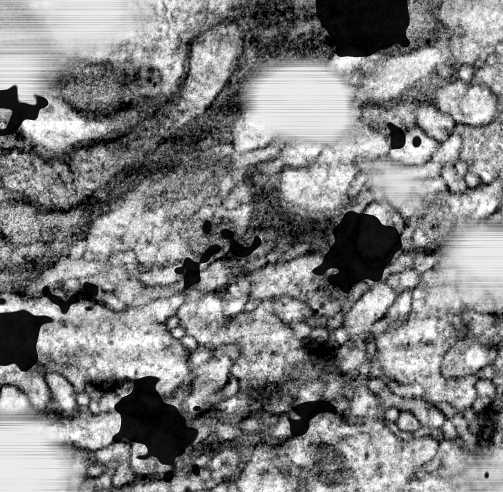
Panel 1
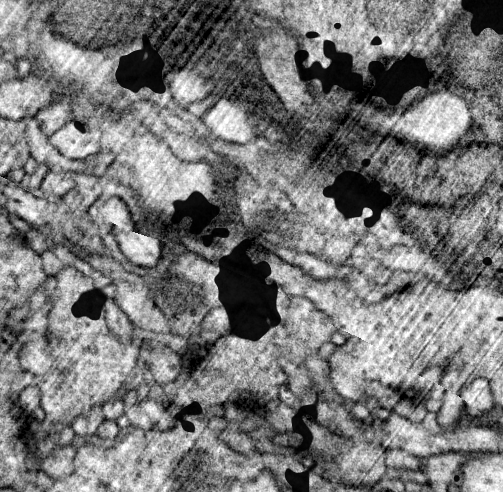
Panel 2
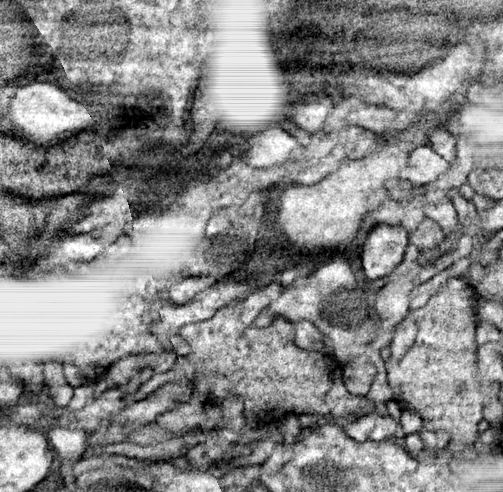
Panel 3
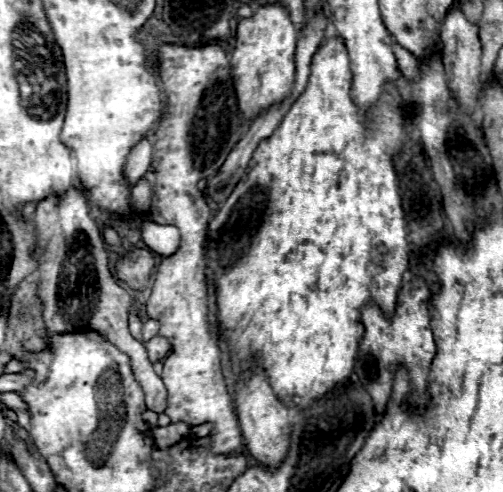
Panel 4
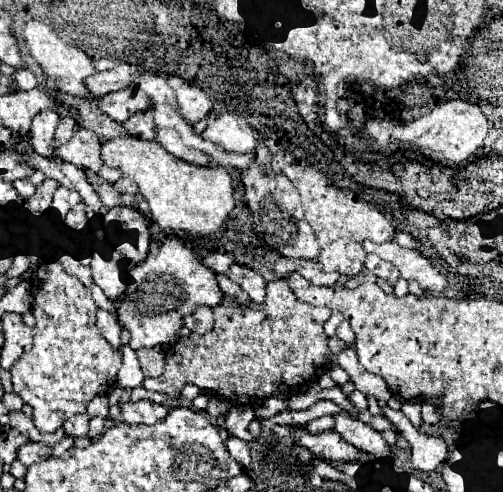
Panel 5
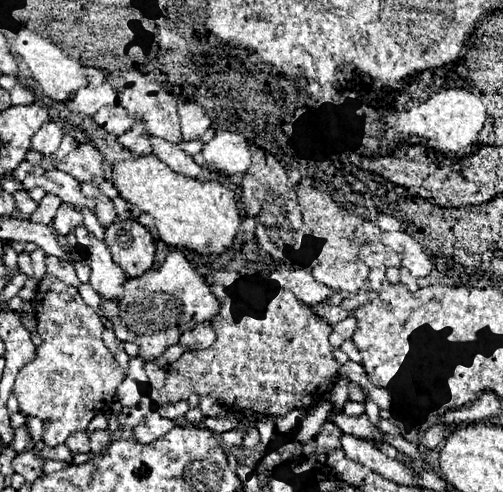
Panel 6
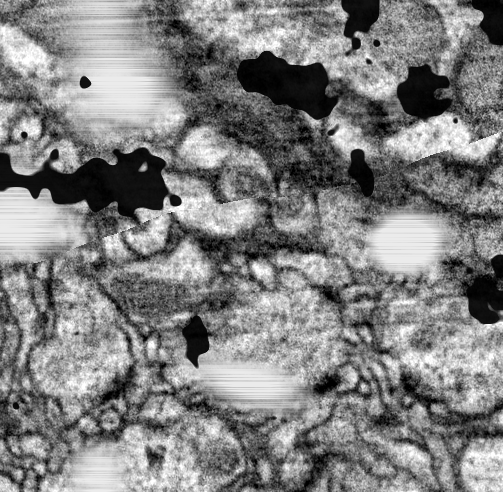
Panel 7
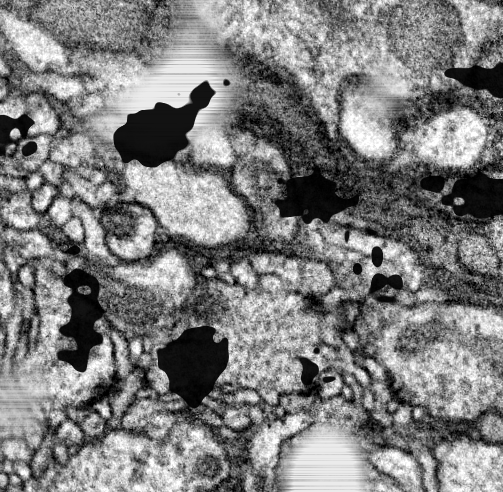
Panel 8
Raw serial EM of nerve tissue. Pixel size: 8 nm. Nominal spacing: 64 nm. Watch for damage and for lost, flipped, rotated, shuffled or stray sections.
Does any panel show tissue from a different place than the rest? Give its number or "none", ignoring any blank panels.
4

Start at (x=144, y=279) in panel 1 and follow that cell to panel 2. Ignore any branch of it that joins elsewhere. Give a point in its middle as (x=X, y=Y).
(x=314, y=266)

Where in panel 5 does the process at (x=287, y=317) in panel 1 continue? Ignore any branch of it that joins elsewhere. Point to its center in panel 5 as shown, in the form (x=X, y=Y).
(x=201, y=321)

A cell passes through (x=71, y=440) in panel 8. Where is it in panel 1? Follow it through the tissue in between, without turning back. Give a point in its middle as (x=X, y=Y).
(x=425, y=412)

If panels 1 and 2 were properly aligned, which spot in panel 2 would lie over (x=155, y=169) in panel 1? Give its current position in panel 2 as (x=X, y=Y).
(x=334, y=162)

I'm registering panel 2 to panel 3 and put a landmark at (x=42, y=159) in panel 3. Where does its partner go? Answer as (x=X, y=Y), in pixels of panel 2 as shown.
(x=440, y=170)

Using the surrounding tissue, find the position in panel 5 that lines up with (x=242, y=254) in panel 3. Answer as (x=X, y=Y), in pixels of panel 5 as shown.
(x=267, y=236)

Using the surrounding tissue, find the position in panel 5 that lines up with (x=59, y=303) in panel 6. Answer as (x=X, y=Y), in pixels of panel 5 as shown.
(x=56, y=289)

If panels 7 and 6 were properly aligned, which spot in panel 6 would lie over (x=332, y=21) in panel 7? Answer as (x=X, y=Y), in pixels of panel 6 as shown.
(x=345, y=2)

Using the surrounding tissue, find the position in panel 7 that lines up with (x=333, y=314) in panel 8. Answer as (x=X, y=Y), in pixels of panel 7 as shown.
(x=349, y=309)

